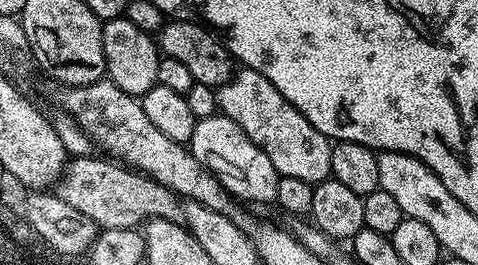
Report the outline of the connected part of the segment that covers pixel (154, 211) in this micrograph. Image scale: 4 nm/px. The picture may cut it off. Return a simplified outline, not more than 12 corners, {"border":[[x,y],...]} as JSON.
{"border":[[69,158],[68,207],[97,228],[183,220],[176,192],[111,158]]}

